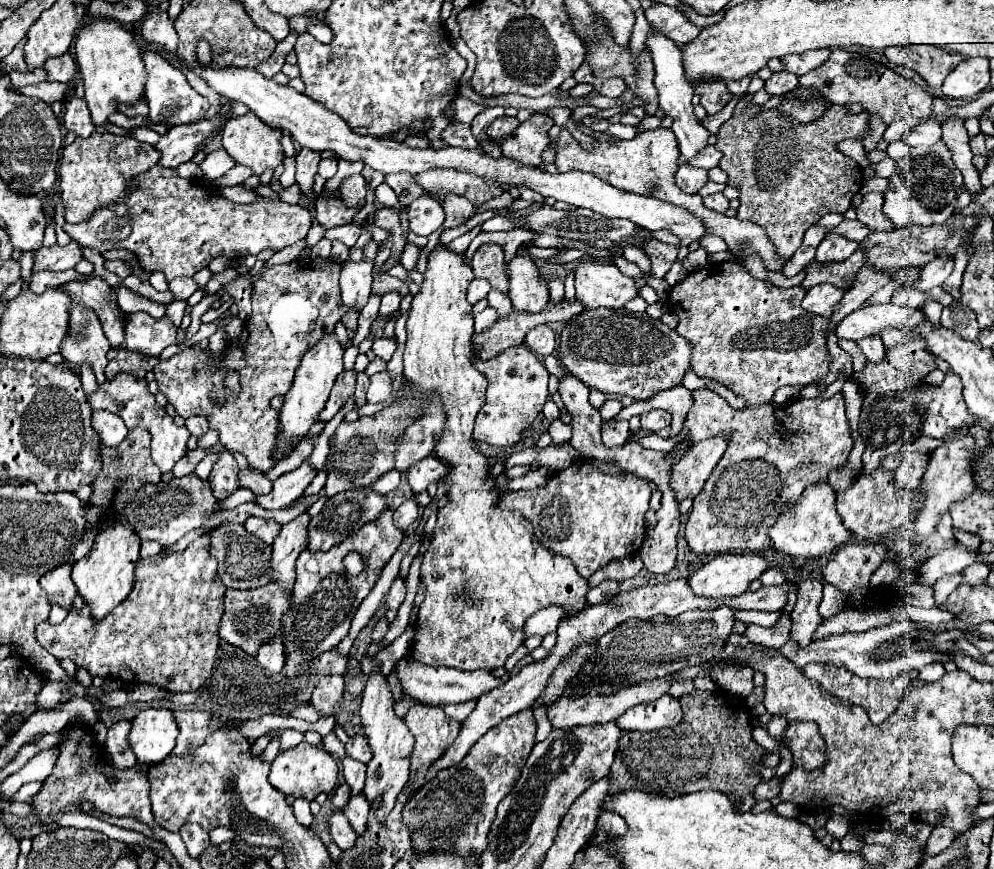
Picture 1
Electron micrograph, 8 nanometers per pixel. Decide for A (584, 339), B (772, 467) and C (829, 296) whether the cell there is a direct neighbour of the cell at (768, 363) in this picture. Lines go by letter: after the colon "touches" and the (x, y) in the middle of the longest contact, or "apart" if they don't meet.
A: touches (690, 342)
B: touches (759, 404)
C: touches (811, 312)

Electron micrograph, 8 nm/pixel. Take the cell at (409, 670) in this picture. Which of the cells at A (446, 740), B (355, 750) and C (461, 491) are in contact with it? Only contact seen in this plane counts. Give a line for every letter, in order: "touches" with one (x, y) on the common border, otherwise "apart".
A: touches (428, 704)
B: apart
C: touches (448, 666)

